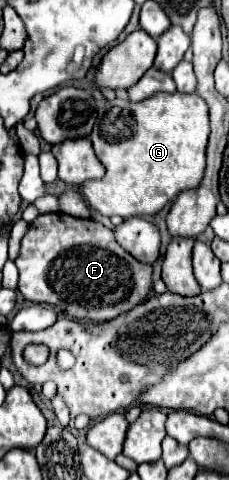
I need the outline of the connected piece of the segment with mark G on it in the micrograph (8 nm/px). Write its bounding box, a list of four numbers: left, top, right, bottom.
[80,94,208,216]

